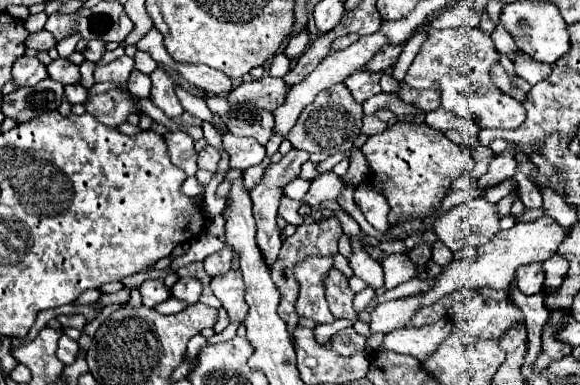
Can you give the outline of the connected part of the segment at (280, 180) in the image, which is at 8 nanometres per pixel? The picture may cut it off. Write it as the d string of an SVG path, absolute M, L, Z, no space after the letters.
M291 149L287 155L283 155L283 159L279 163L271 163L261 181L251 189L251 199L253 199L253 213L255 213L255 221L257 221L257 241L259 241L259 249L263 249L263 253L267 253L267 261L275 261L275 257L279 255L281 249L281 229L277 227L277 209L279 209L279 201L283 197L283 187L287 183L291 183L293 179L299 177L301 173L301 165L309 159L307 151L299 151L299 149Z

